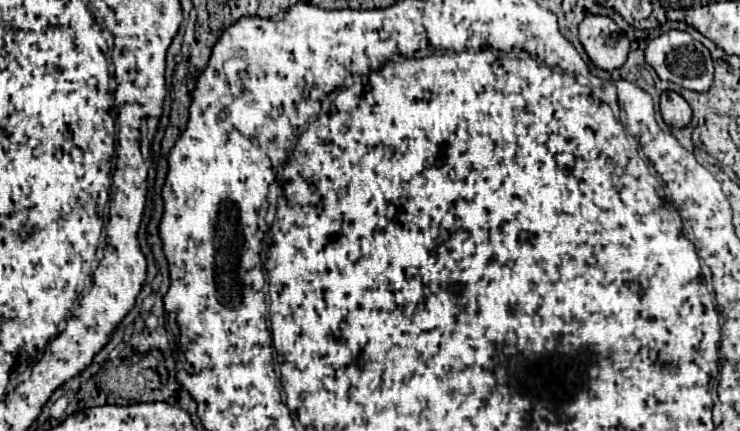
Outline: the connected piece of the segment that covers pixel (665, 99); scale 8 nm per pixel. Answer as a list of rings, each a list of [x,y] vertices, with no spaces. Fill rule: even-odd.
[[[665,91],[661,95],[661,115],[671,127],[685,127],[691,121],[691,107],[679,93]]]

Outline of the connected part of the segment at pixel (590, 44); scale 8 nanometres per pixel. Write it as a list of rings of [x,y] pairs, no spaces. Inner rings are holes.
[[[589,15],[579,25],[579,41],[595,67],[613,71],[619,69],[629,53],[625,33],[603,15]]]

